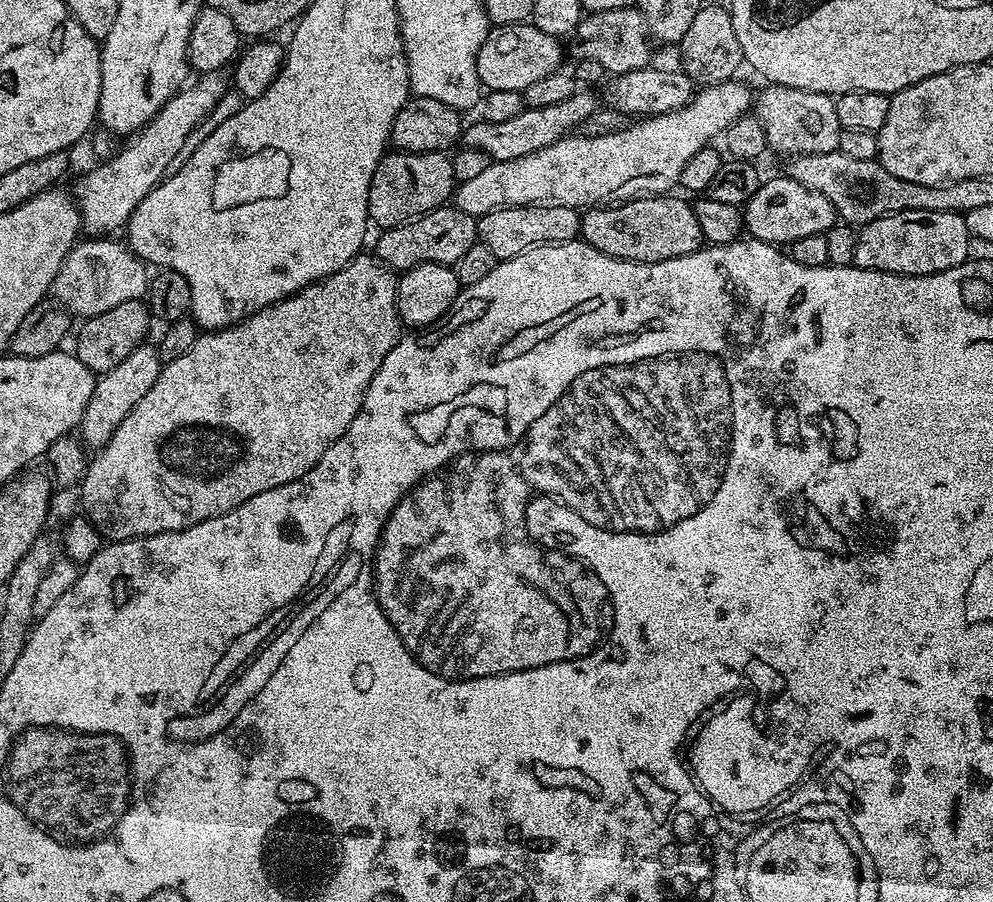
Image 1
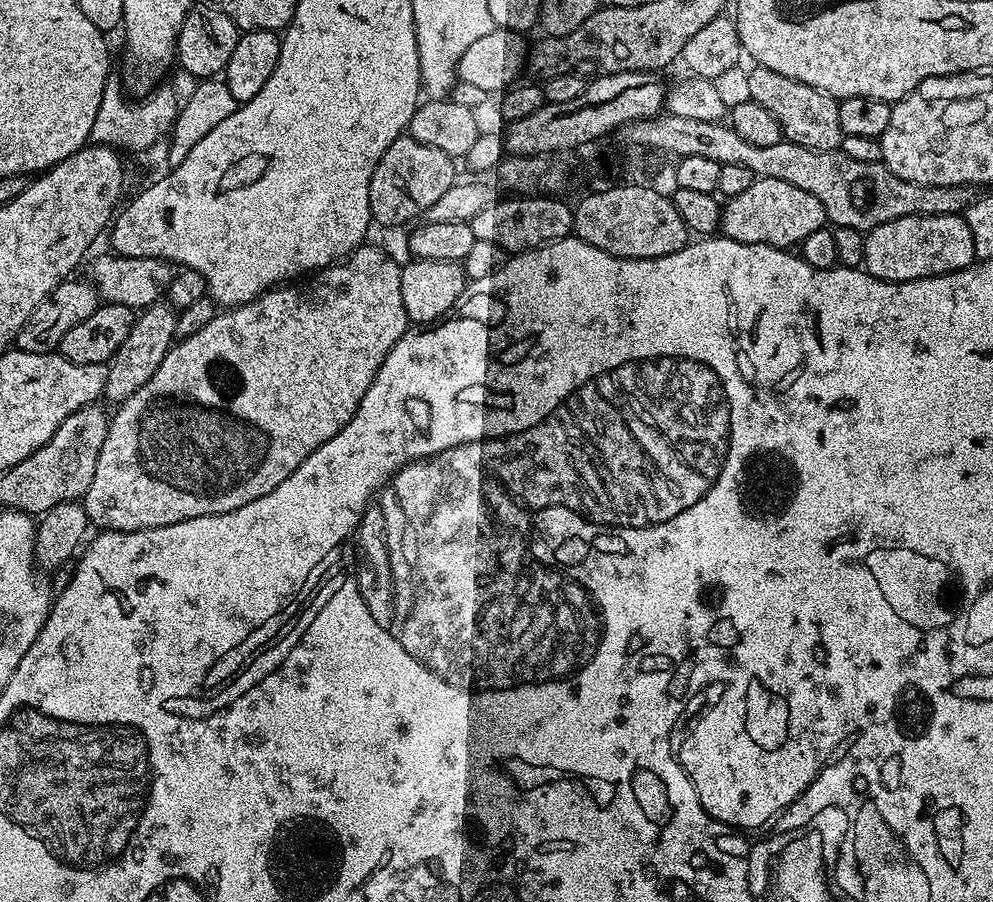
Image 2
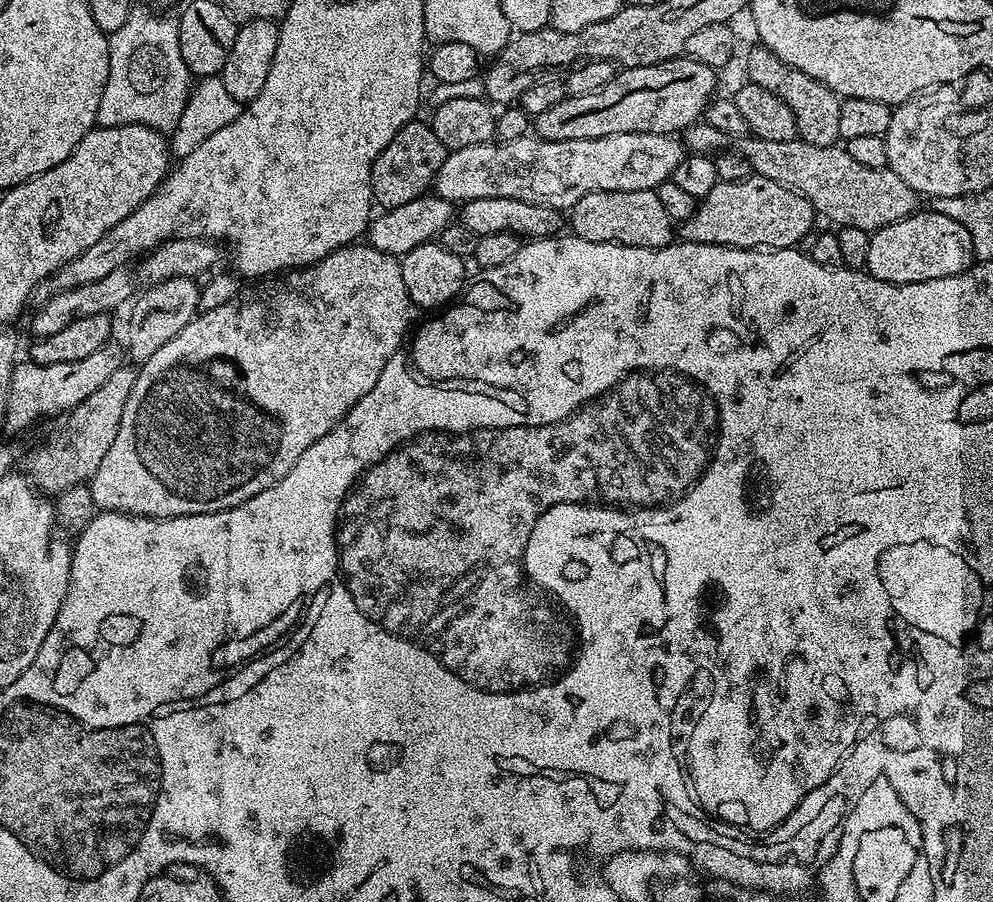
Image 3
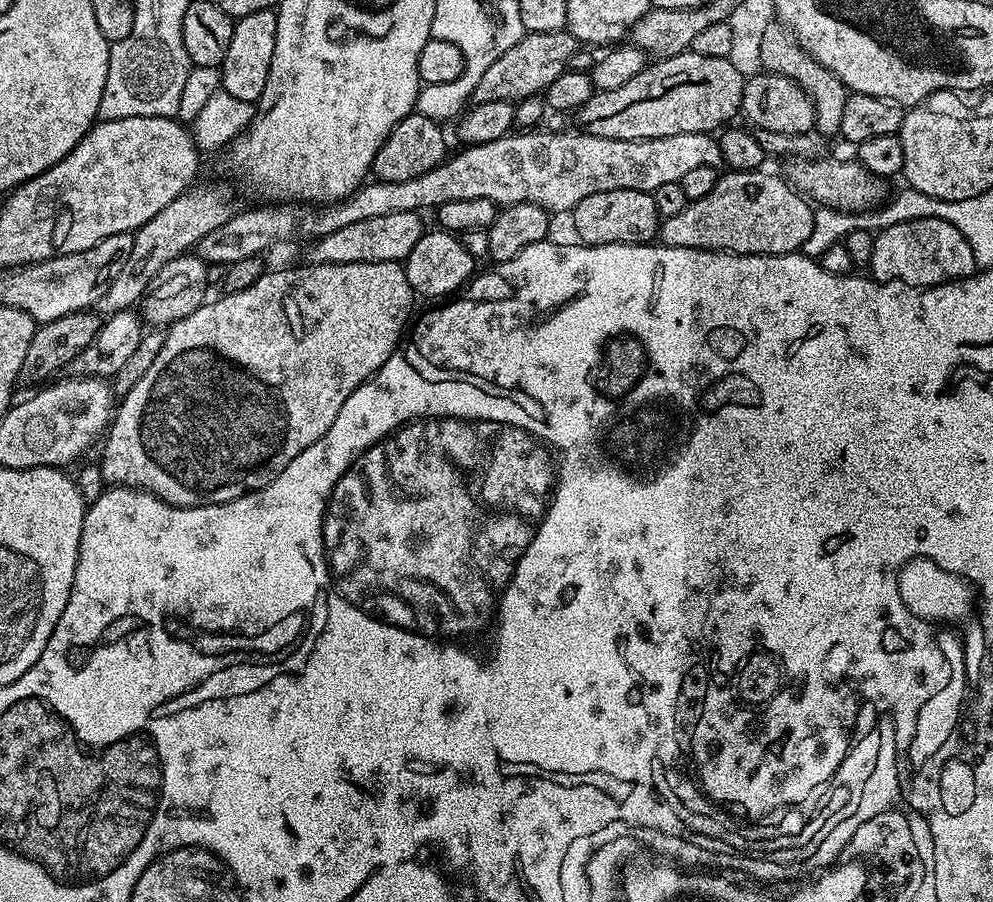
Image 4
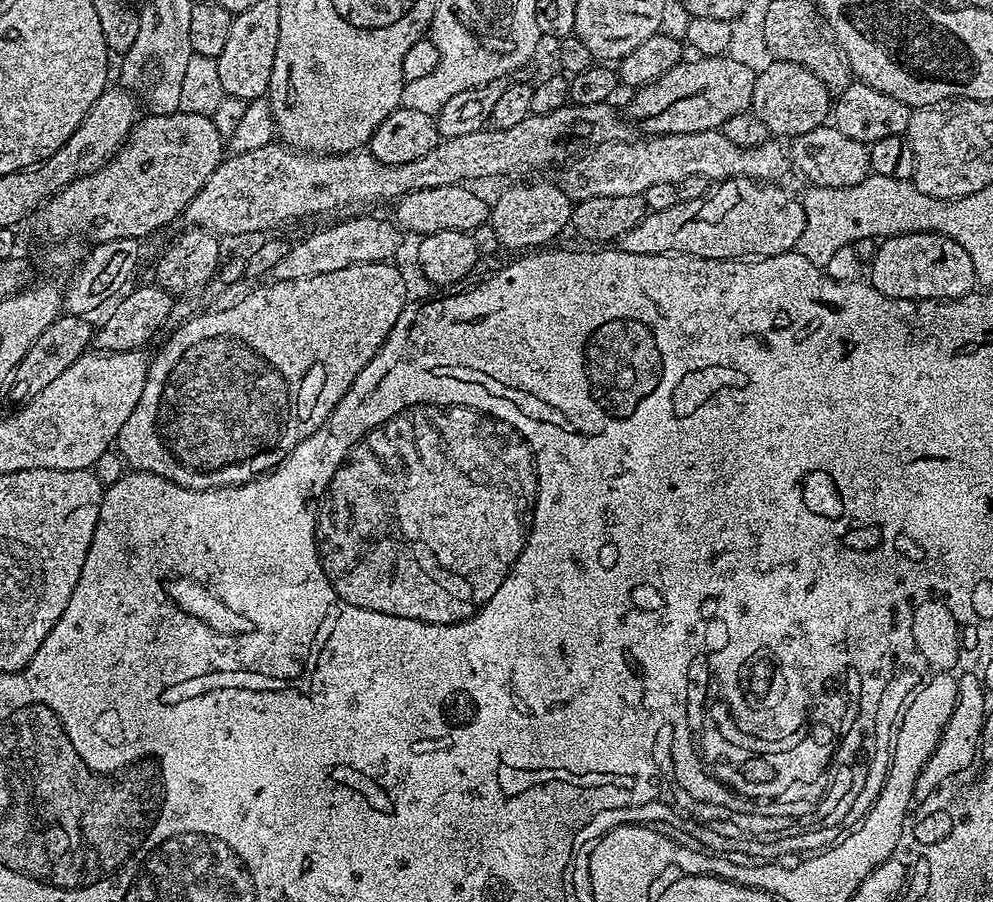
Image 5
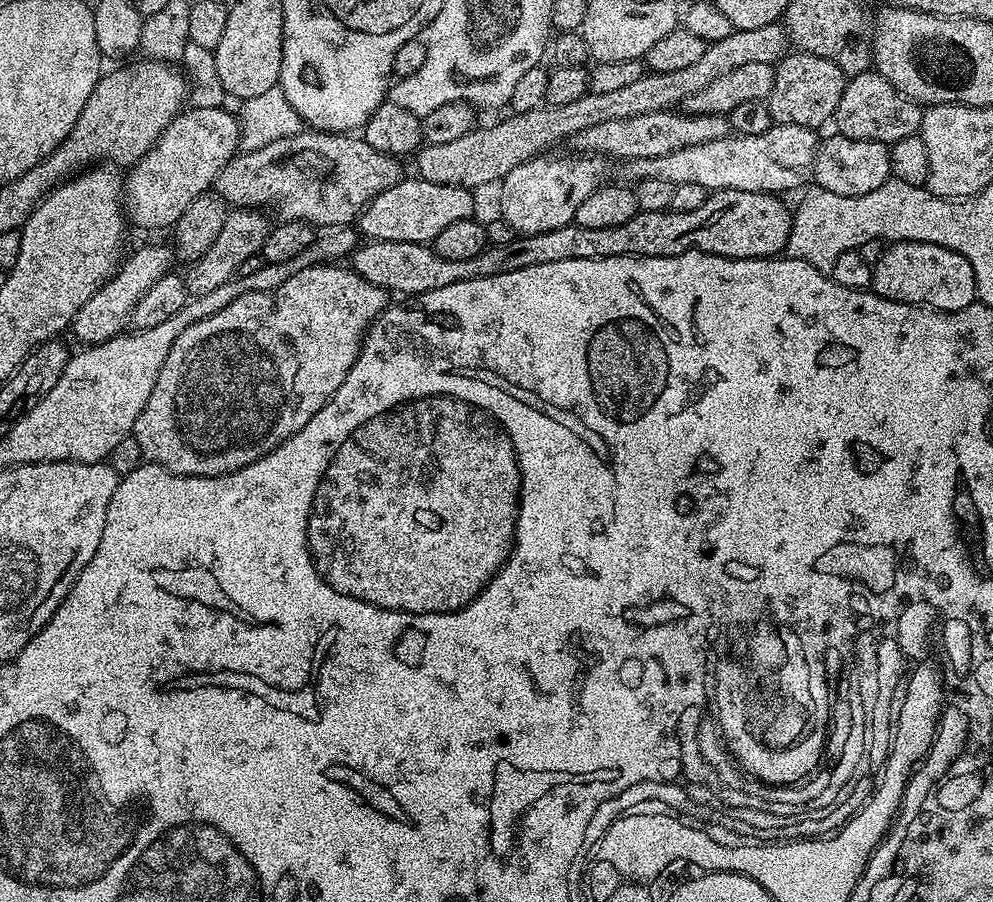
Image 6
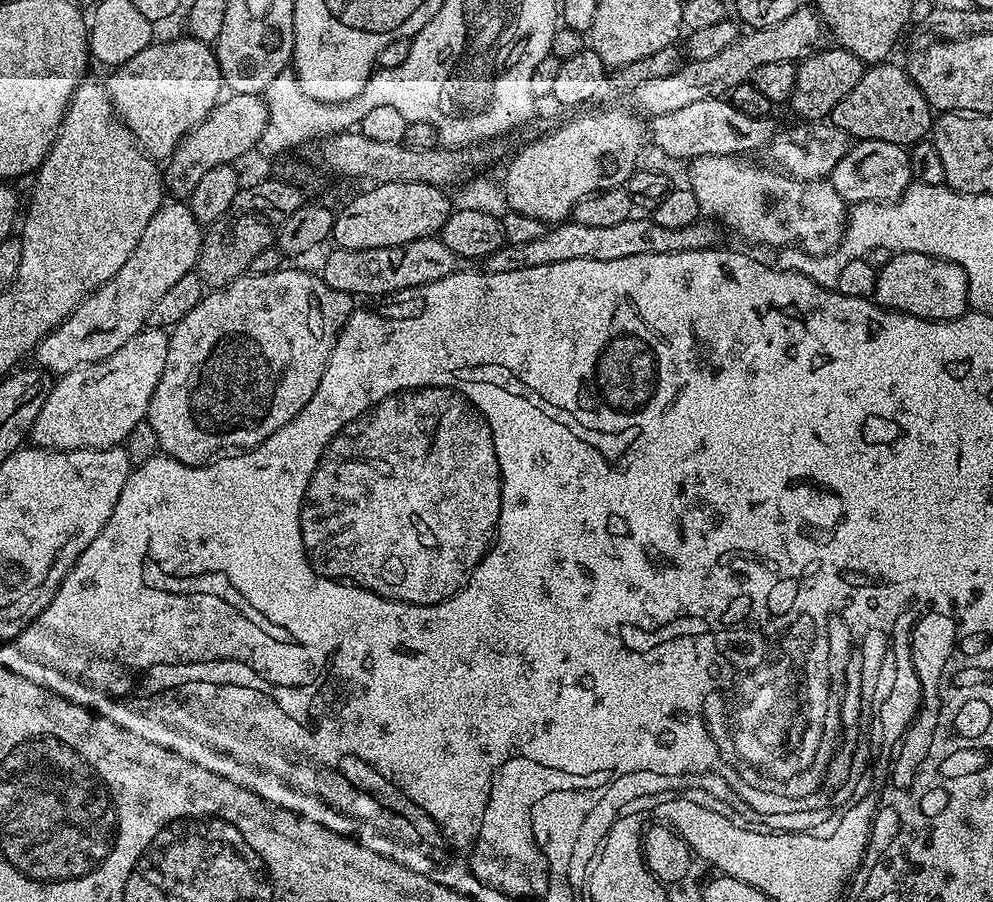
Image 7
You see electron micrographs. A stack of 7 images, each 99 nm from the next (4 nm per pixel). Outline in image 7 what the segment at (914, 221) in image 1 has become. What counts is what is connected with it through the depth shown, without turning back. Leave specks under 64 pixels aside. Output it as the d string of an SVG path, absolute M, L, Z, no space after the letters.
M898 252L876 273L875 303L923 320L953 320L969 311L968 279L954 262L917 252Z

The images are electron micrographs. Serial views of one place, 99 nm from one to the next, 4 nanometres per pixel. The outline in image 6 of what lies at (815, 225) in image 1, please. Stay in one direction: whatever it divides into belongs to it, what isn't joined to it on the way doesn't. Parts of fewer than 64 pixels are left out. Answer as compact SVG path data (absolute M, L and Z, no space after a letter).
M716 190L705 199L702 206L698 206L698 210L686 210L685 212L674 212L665 210L662 212L637 212L634 218L630 218L630 222L626 222L622 226L605 226L602 230L590 230L583 228L576 223L570 223L562 226L558 230L546 230L546 234L530 234L529 236L517 235L514 242L502 242L501 244L488 244L478 254L474 254L474 258L442 258L437 254L435 247L428 244L415 244L414 242L394 242L393 240L374 240L363 243L357 247L356 251L350 257L350 267L352 271L358 273L362 278L366 278L366 282L374 282L374 286L387 290L389 293L405 292L408 298L420 298L427 294L430 290L442 290L442 286L454 286L454 282L470 282L474 278L494 278L498 274L510 274L514 270L526 270L526 266L546 266L546 262L562 262L563 260L577 260L578 258L590 258L591 260L601 260L602 258L614 258L615 256L677 256L683 252L709 252L715 256L729 256L735 260L762 260L765 258L776 258L787 249L788 239L792 233L792 217L794 215L791 207L787 208L783 204L779 195L770 192L751 192L750 190Z

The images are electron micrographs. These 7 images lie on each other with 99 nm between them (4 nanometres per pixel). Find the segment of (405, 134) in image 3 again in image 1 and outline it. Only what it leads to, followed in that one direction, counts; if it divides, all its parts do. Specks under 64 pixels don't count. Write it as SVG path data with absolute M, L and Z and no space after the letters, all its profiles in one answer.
M389 151L378 162L374 178L370 178L368 219L377 229L399 228L409 220L417 220L435 208L443 208L453 199L456 187L454 166L443 151L410 153Z

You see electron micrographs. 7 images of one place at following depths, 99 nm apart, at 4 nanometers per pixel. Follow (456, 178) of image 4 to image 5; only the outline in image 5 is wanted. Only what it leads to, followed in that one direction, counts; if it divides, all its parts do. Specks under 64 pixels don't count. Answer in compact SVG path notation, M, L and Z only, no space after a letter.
M720 130L673 136L656 134L644 139L648 140L633 138L627 142L599 144L597 148L565 163L562 168L564 193L574 202L579 202L590 198L639 196L644 193L646 186L655 186L657 182L679 185L694 176L704 176L709 182L734 178L776 182L781 179L779 176L790 171L789 153L785 145L772 138L757 148L734 146L734 142L730 142L730 138L726 138Z

